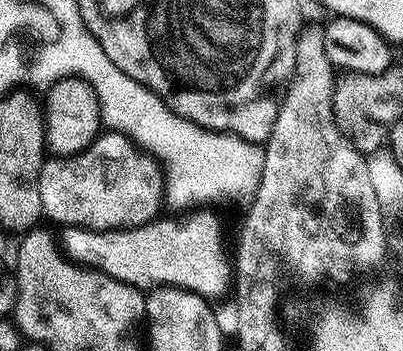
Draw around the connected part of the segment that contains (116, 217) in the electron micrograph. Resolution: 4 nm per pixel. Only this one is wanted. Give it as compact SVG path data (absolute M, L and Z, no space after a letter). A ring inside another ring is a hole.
M105 130L85 151L77 155L45 158L38 177L38 193L42 197L42 215L53 219L56 225L85 227L91 231L117 231L123 227L137 227L151 223L161 214L162 168L151 155L140 150L135 143L119 131Z

